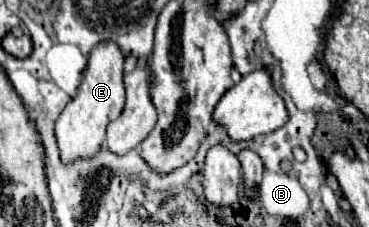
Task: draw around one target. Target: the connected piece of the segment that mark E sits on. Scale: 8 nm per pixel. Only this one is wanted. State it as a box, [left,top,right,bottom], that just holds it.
[55,40,125,162]

